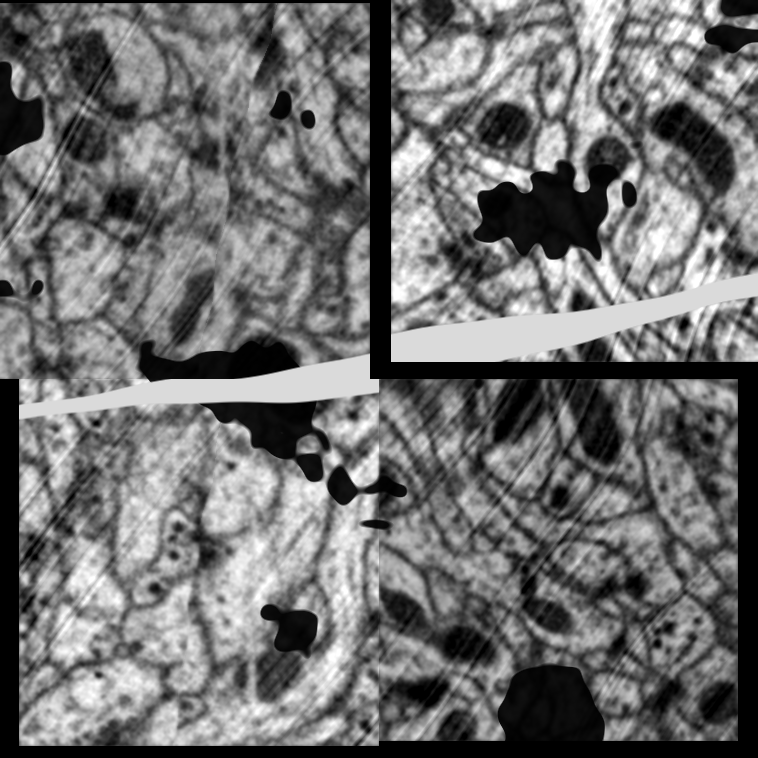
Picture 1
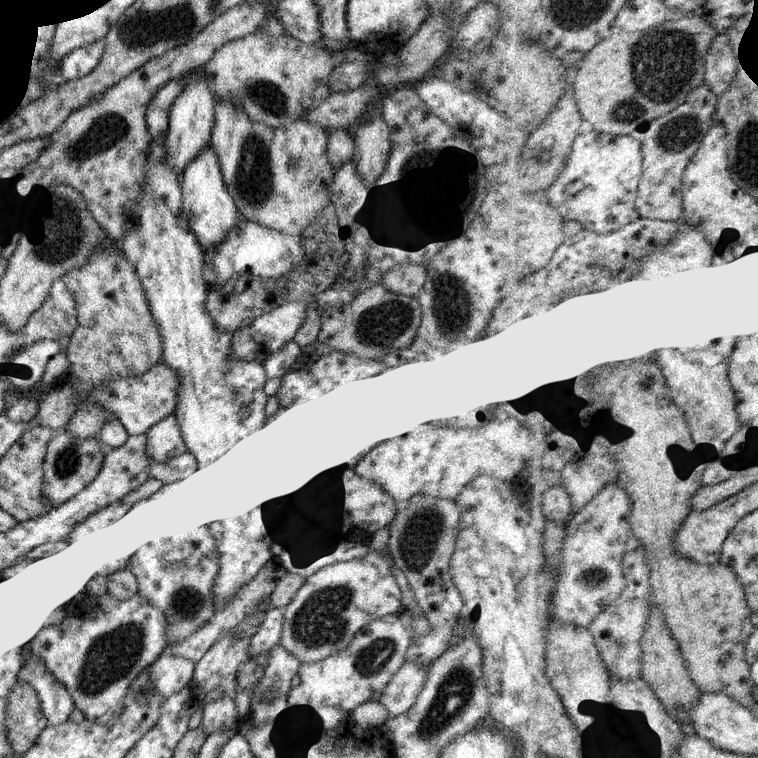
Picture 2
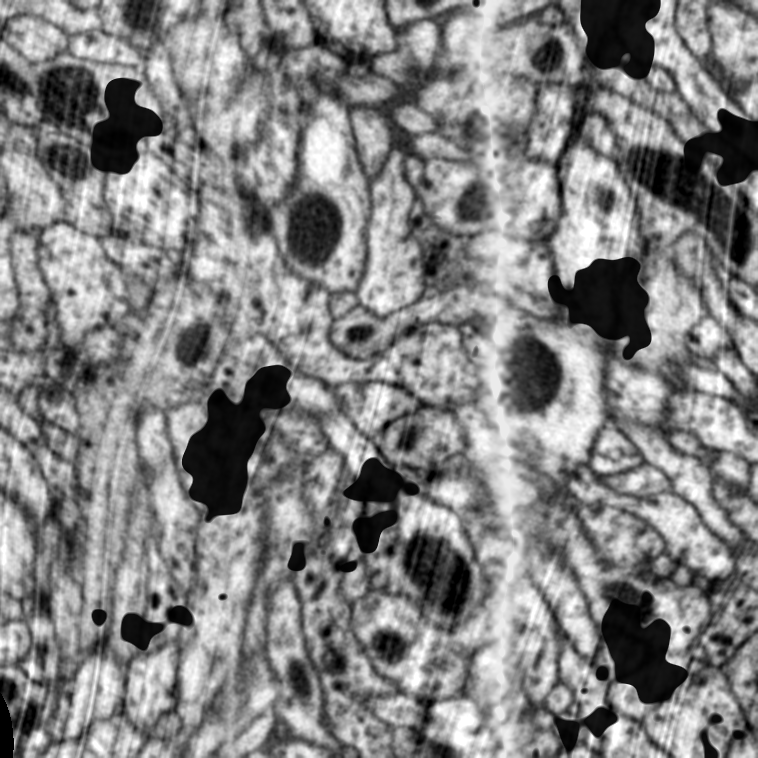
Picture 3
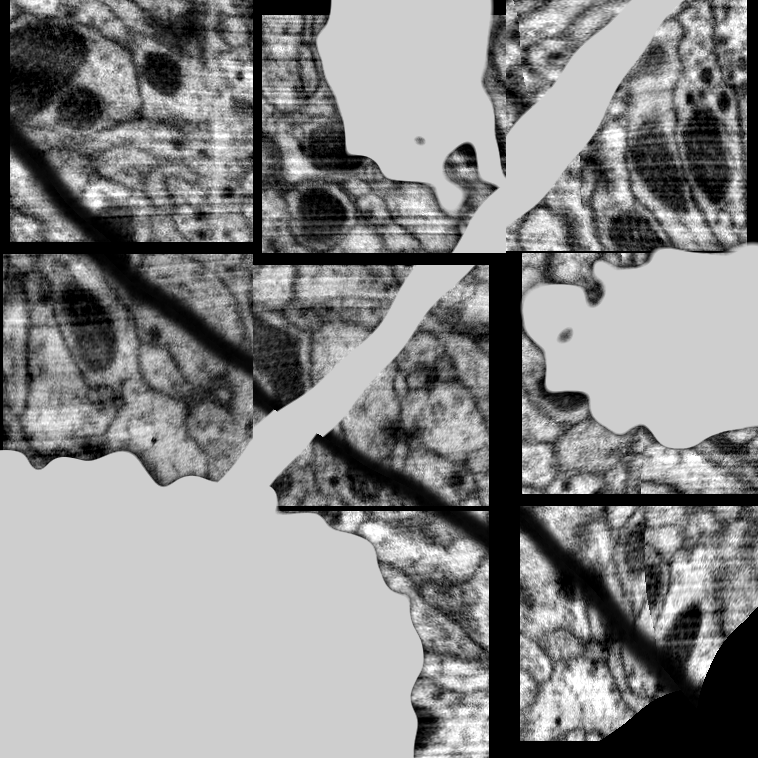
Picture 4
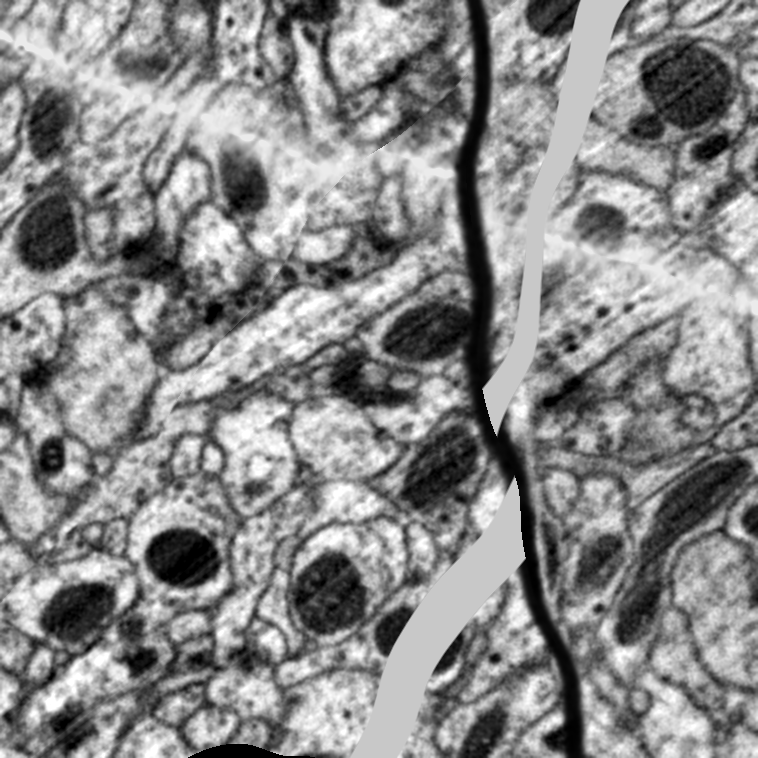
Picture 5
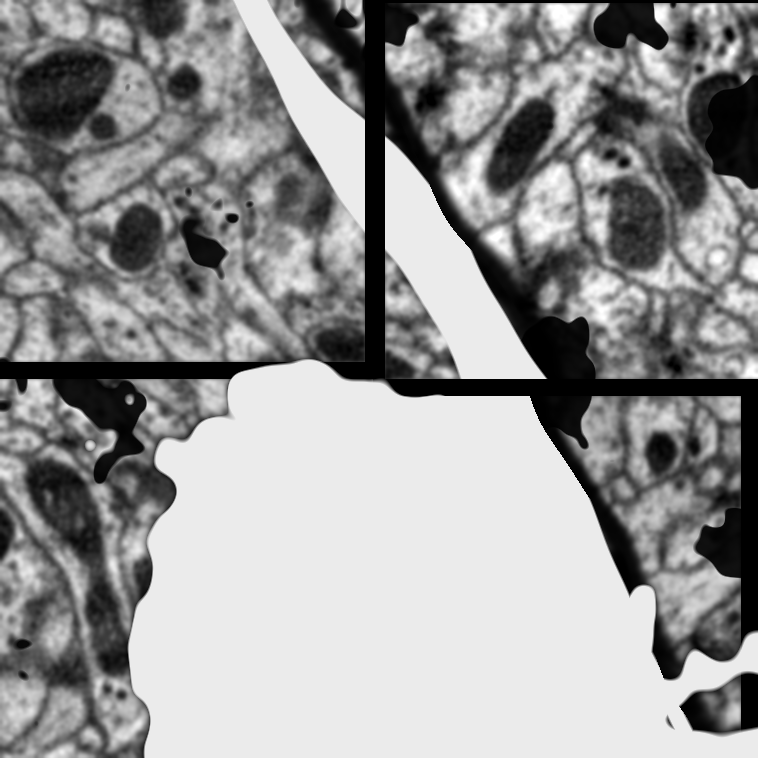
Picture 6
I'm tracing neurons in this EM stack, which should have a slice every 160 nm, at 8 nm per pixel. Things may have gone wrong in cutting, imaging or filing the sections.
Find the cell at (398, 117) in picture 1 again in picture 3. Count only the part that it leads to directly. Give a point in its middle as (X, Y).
(374, 138)

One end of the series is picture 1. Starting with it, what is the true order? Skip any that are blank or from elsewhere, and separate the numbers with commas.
1, 3, 2, 5, 6, 4

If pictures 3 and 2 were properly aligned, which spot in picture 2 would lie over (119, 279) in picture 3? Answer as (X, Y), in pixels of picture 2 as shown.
(632, 258)

